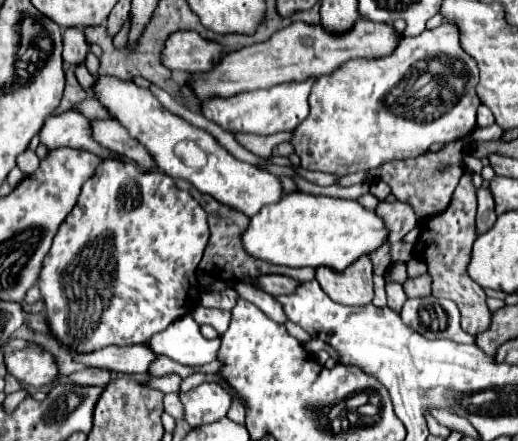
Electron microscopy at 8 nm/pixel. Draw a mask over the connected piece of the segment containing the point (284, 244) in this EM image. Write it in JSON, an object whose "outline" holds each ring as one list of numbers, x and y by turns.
{"outline":[[304,191,284,193,278,203,266,205,250,217,248,229,242,231,240,241,248,255,286,267,332,267,344,271,354,259,372,253,388,237,382,219,364,209,358,201,312,195]]}

